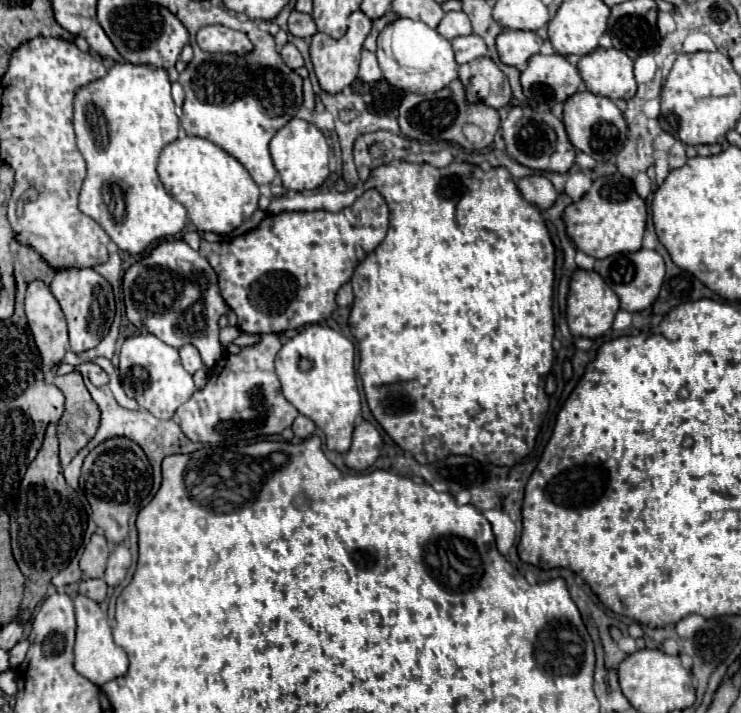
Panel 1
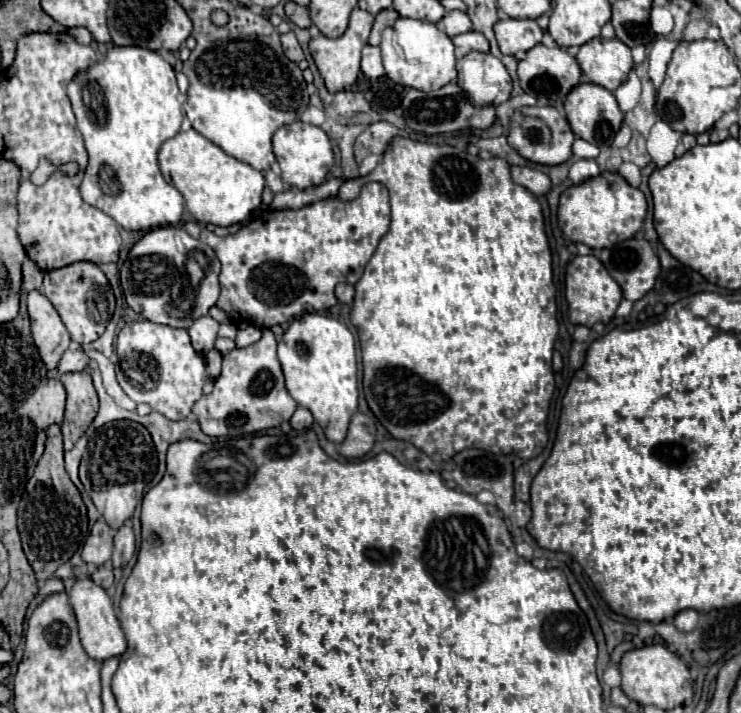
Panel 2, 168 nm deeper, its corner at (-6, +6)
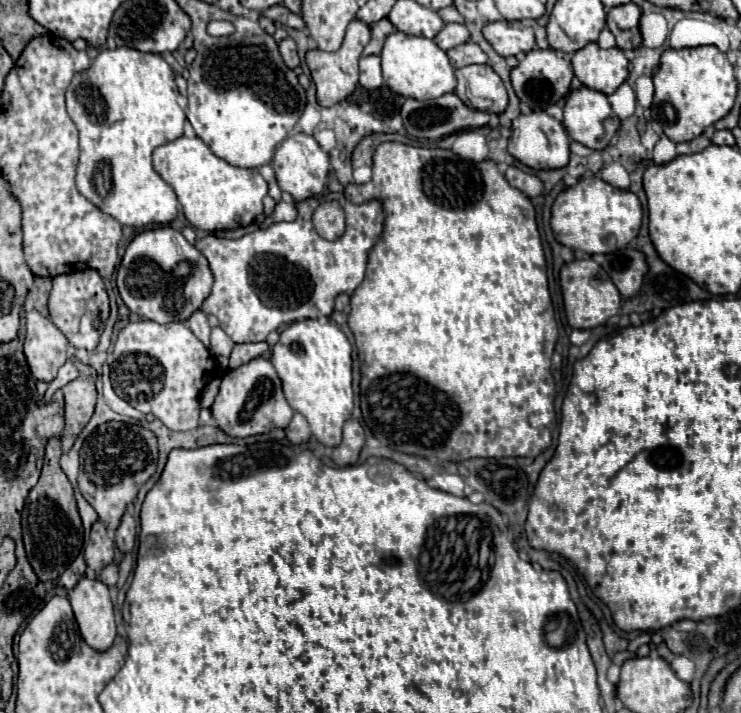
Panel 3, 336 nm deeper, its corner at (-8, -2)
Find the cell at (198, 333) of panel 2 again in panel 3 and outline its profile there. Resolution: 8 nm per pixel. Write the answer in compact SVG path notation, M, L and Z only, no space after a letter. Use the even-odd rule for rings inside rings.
M196 310L196 312L188 318L188 328L190 328L206 346L210 346L210 344L208 344L208 340L210 340L210 326L208 326L206 314L204 314L202 310Z

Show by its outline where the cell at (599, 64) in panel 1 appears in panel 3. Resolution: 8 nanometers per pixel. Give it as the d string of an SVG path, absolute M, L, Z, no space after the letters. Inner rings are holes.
M592 42L572 56L572 70L574 70L574 76L584 86L588 86L592 90L598 90L598 92L604 92L604 94L612 94L628 78L628 60L626 60L626 56L620 48L604 50L598 44Z

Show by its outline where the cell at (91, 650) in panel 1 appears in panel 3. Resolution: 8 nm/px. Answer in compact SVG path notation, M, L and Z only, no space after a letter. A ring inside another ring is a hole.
M82 576L68 598L86 644L96 650L112 646L116 638L116 624L108 586L100 580Z

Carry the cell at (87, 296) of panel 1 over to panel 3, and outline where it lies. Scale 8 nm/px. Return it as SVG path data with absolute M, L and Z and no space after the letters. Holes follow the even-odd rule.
M80 270L70 274L60 274L54 278L54 286L48 300L52 322L64 332L76 348L86 348L92 352L98 346L98 338L108 320L108 294L106 286L96 270Z

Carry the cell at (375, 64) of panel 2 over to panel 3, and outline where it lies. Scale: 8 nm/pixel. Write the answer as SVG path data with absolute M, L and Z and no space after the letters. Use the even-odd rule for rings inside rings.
M366 56L360 60L360 84L366 90L376 90L382 86L380 56Z

